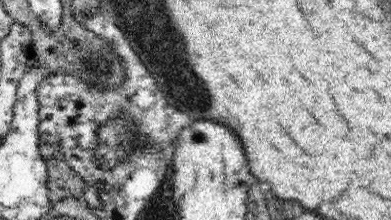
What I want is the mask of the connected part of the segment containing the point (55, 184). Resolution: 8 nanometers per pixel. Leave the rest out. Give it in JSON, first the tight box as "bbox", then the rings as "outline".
{"bbox":[39,142,85,203],"outline":[[[39,142],[39,152],[48,168],[47,187],[52,203],[65,198],[81,198],[85,181],[65,160],[58,142]]]}

